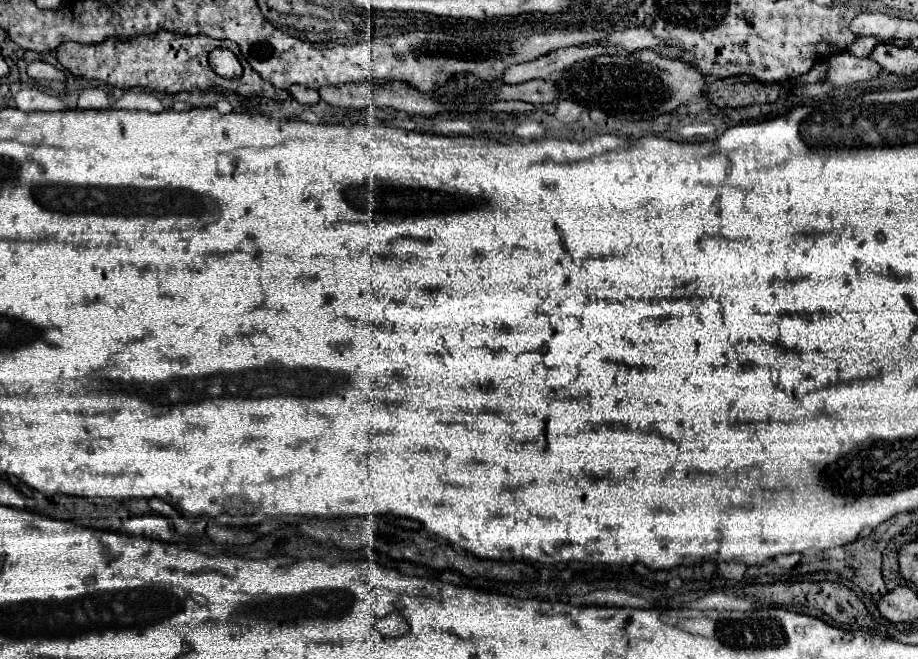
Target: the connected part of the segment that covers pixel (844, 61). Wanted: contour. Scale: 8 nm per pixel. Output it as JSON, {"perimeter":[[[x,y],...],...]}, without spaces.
{"perimeter":[[[848,52],[828,56],[826,64],[828,64],[828,70],[822,82],[830,84],[832,88],[866,82],[880,74],[880,66],[876,62],[872,62],[870,58],[856,58]]]}

